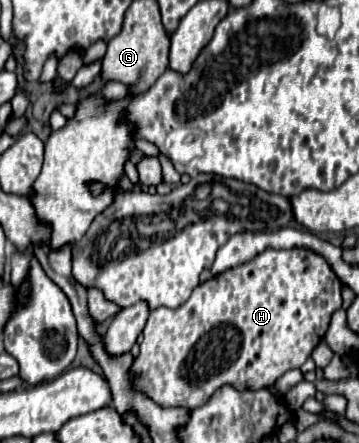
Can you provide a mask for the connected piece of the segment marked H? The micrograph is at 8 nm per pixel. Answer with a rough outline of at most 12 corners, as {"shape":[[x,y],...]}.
{"shape":[[268,248],[156,308],[132,364],[160,406],[300,368],[342,306]]}

